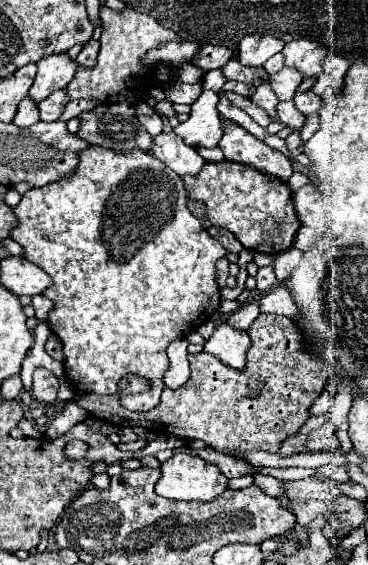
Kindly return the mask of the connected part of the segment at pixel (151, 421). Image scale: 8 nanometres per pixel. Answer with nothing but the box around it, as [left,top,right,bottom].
[78,313,330,453]

